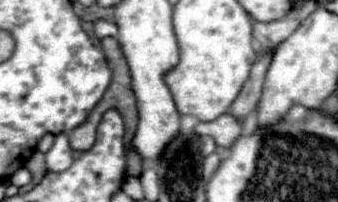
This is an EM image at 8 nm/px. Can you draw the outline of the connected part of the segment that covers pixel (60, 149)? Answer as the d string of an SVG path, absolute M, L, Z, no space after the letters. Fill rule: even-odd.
M65 133L55 135L53 147L45 153L45 161L47 161L47 169L51 169L51 171L65 171L65 169L71 167L73 149L71 149L69 139L67 139Z

